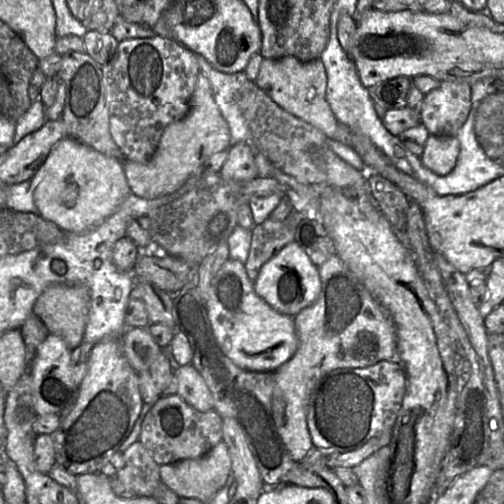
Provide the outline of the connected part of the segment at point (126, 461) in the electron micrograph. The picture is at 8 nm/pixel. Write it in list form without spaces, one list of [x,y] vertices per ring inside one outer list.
[[[137,440],[123,452],[120,468],[114,476],[137,496],[151,497],[161,482],[160,465]]]

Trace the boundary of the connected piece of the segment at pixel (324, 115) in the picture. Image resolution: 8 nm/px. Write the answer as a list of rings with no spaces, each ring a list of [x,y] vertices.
[[[293,56],[263,59],[255,83],[290,114],[320,129],[329,139],[352,147],[352,130],[337,120],[326,100],[327,73],[320,58],[307,62]]]

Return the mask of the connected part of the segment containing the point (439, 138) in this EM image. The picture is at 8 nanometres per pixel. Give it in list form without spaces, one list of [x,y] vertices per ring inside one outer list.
[[[430,134],[423,146],[423,165],[437,175],[449,174],[455,167],[460,152],[456,136]]]

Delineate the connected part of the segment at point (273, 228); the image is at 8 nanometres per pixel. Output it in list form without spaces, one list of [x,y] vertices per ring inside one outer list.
[[[267,218],[252,228],[252,238],[245,268],[253,282],[257,279],[261,267],[274,257],[288,243],[295,240],[296,229],[283,221]]]

